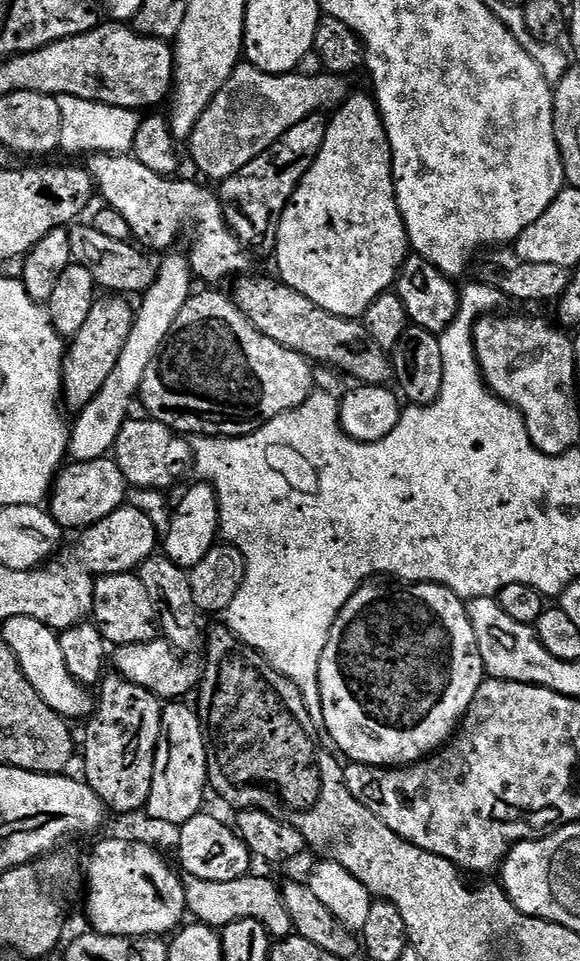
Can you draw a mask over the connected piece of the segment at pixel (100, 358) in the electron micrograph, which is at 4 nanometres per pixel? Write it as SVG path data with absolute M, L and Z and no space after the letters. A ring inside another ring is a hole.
M112 298L116 300L97 299L90 310L89 320L82 330L70 340L64 353L64 383L62 385L62 400L65 405L69 404L73 410L85 408L93 398L98 394L98 390L102 390L102 386L106 382L106 378L110 378L110 374L114 370L114 366L118 362L118 358L124 349L126 338L132 329L132 318L134 315L133 305L128 305L124 298Z

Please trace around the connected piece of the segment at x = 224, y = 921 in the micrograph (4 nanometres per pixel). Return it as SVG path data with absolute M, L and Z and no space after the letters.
M249 874L231 882L206 882L205 879L185 875L183 877L186 894L186 910L199 923L215 928L223 928L240 920L254 920L267 928L273 939L284 939L293 935L294 929L289 912L285 908L283 893L264 876Z

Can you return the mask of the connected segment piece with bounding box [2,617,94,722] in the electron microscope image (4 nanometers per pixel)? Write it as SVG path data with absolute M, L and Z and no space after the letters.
M30 617L10 618L2 624L2 630L7 635L6 642L16 655L22 674L26 674L30 686L34 686L34 690L44 699L46 706L50 706L57 714L72 722L80 719L83 721L93 715L93 693L91 696L80 685L83 683L77 677L72 676L66 666L66 658L62 658L60 637L55 631Z

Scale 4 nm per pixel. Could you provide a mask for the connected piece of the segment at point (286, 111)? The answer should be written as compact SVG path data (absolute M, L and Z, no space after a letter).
M237 64L226 85L218 92L202 118L196 124L188 139L190 154L199 170L215 182L228 179L252 162L256 156L265 152L280 136L291 127L298 125L306 118L317 114L328 114L340 107L350 95L347 79L343 75L321 74L319 76L302 76L299 71L285 72L284 75L272 75L258 70L253 64Z

